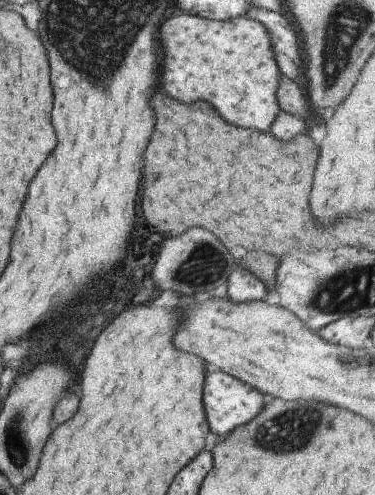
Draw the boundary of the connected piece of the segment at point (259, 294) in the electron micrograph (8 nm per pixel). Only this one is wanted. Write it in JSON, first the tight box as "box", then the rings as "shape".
{"box":[226,262,266,303],"shape":[[[236,262],[230,275],[227,275],[226,293],[232,303],[248,303],[264,299],[266,287],[260,279]]]}

